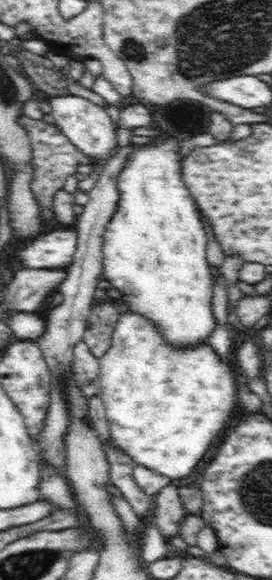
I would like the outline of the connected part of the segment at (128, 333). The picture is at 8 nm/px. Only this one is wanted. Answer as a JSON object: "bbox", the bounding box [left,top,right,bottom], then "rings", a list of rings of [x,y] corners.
{"bbox":[99,310,239,479],"rings":[[[126,310],[120,314],[114,333],[112,333],[112,343],[108,347],[106,354],[99,360],[100,374],[99,397],[104,404],[105,418],[107,421],[110,439],[126,455],[131,458],[135,464],[142,465],[144,468],[152,469],[158,472],[159,475],[172,477],[172,479],[182,479],[188,477],[194,467],[200,463],[200,459],[204,457],[204,453],[208,451],[212,439],[216,439],[216,435],[220,433],[221,429],[226,427],[230,413],[238,410],[239,398],[237,395],[236,379],[233,369],[230,369],[227,361],[224,361],[214,347],[206,341],[206,345],[198,345],[198,349],[182,349],[182,353],[178,353],[178,349],[170,349],[170,345],[166,345],[166,341],[162,341],[162,337],[158,337],[158,333],[154,333],[154,325],[146,325],[146,321],[142,321],[142,317],[138,317],[138,312],[126,313]]]}

